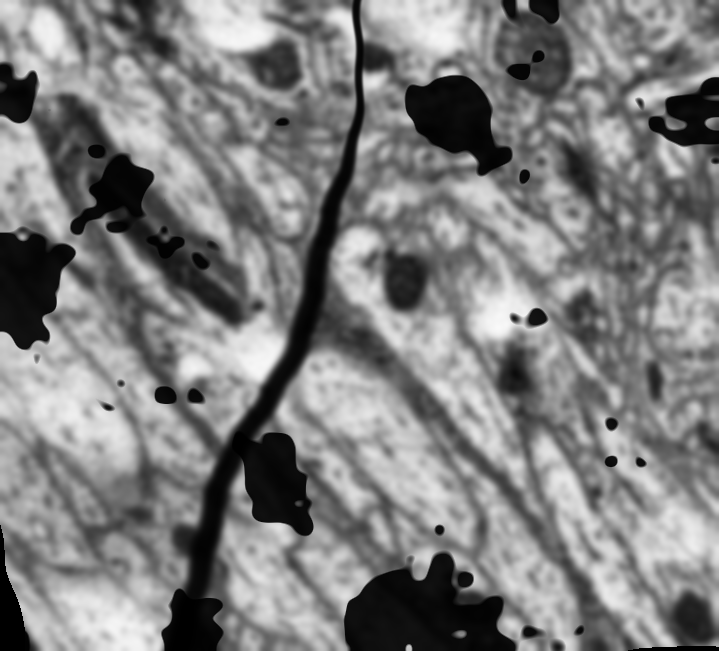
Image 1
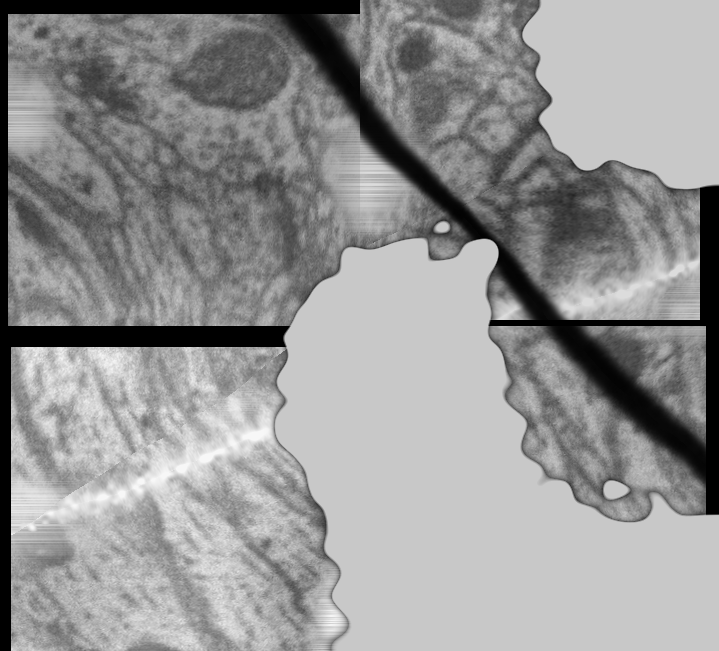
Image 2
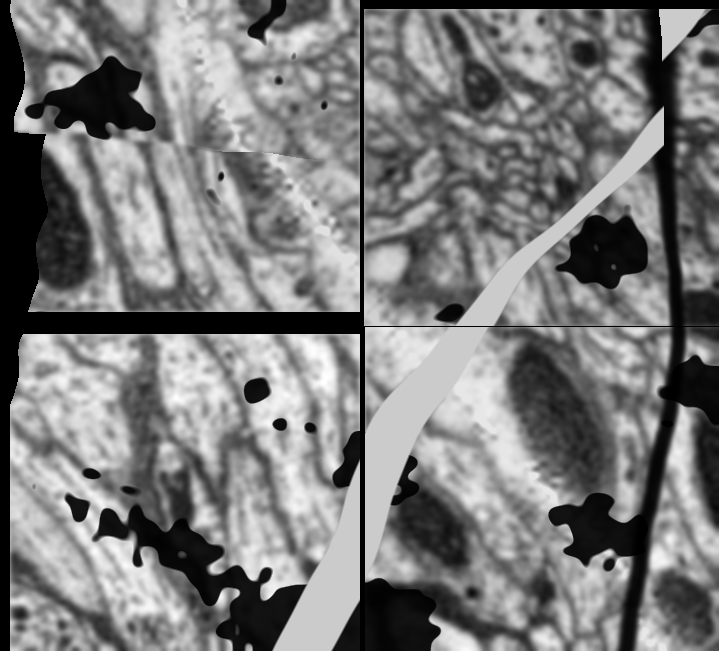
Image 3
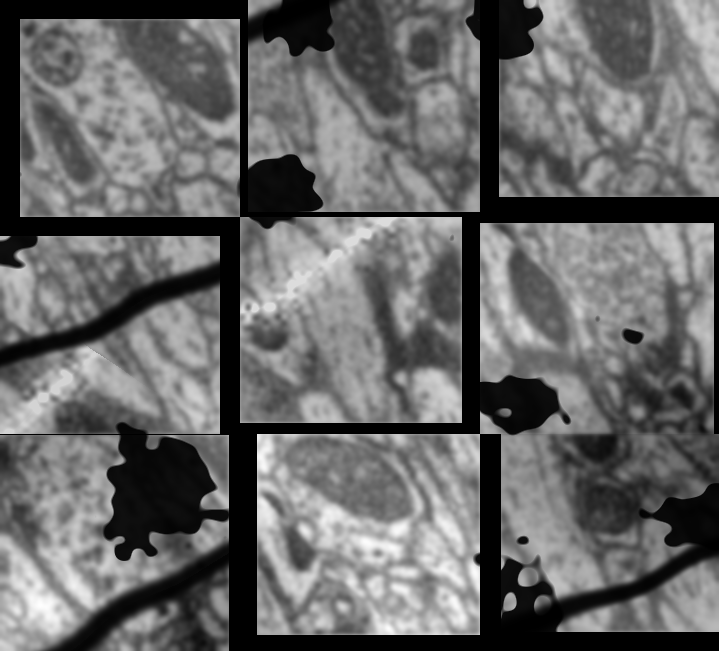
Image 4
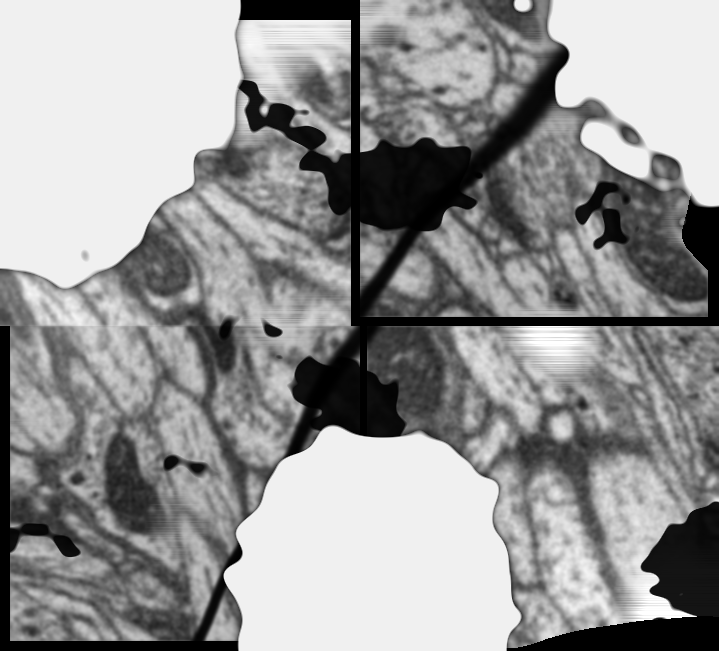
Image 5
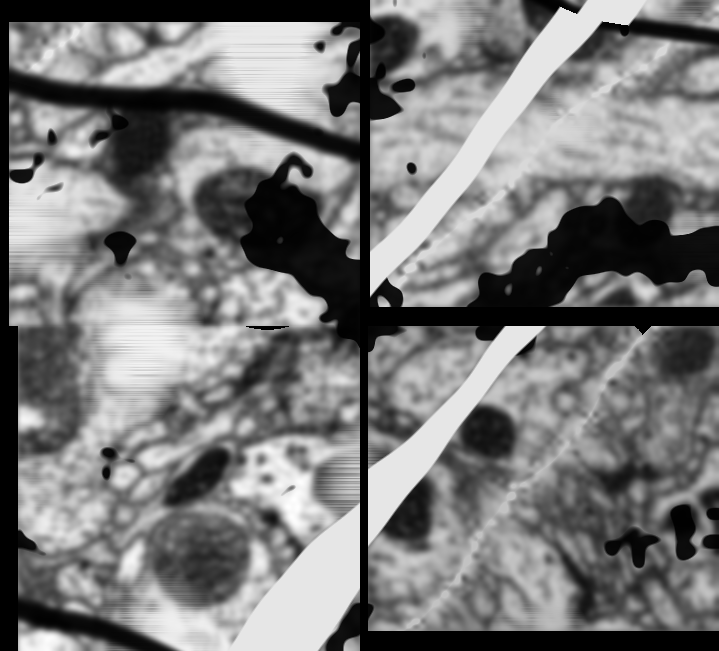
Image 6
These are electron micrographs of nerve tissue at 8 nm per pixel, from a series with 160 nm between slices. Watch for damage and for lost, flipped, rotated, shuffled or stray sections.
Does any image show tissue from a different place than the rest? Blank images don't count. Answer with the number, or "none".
6

